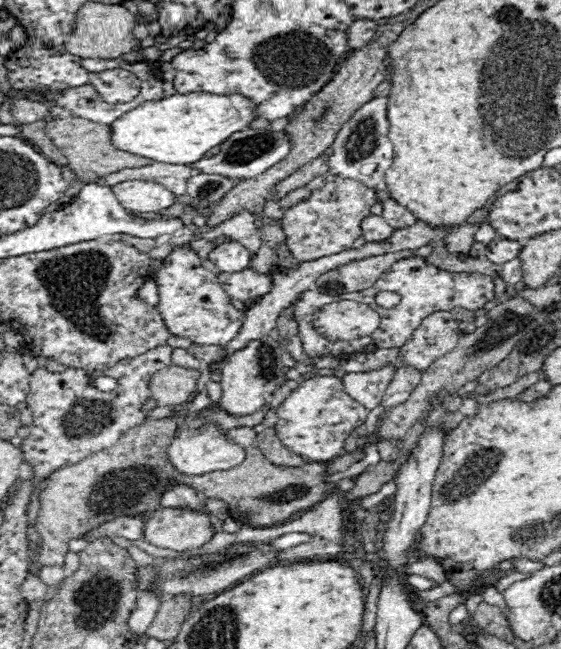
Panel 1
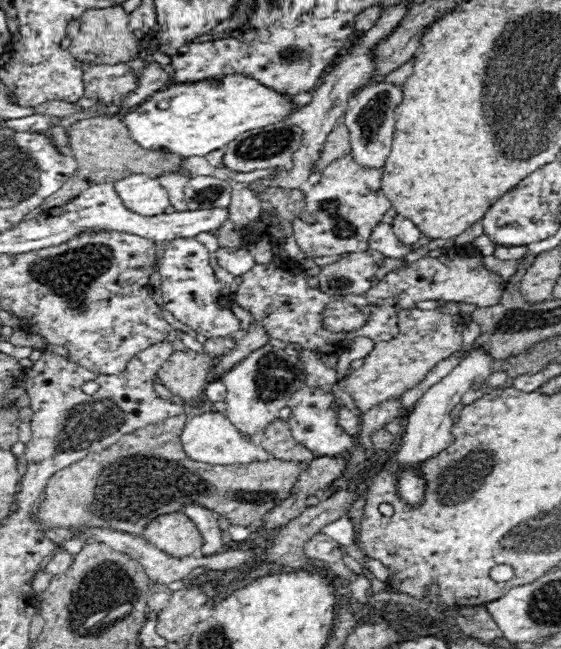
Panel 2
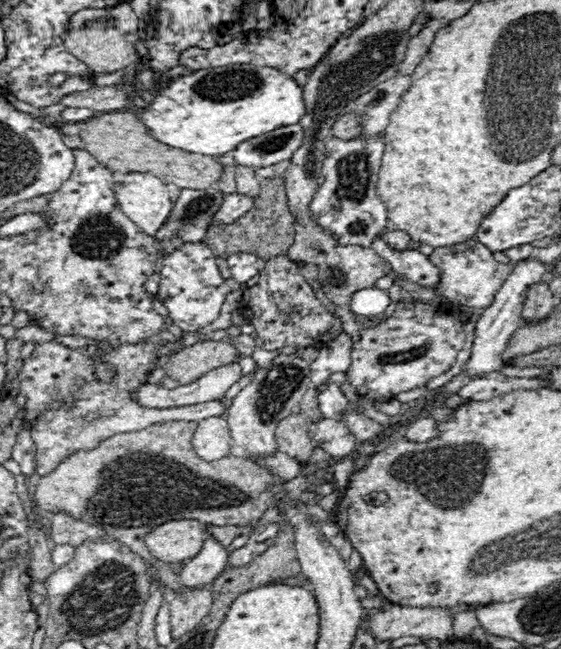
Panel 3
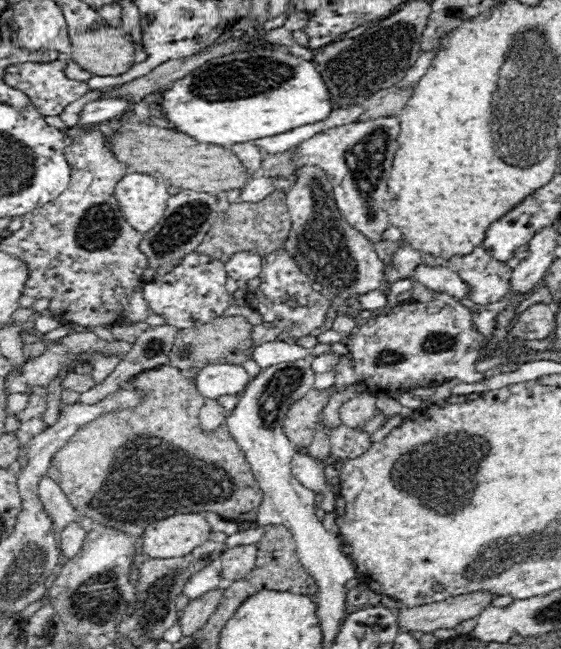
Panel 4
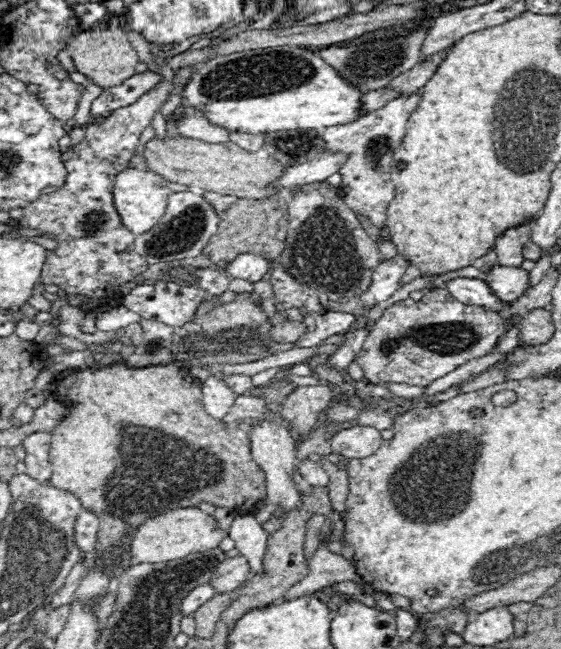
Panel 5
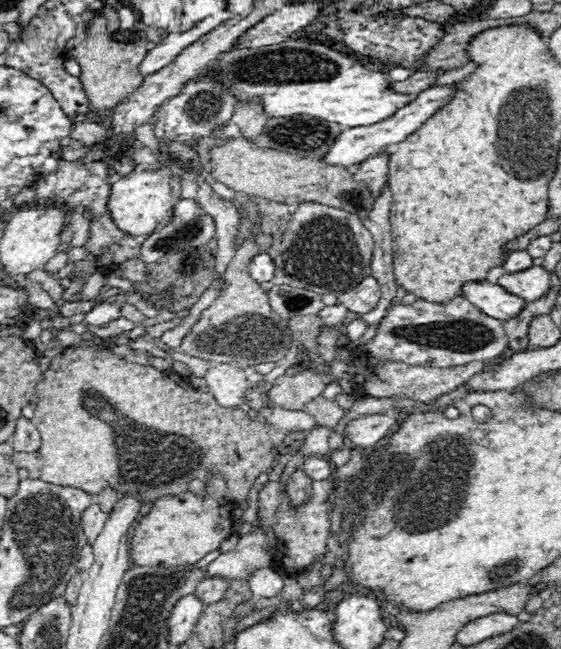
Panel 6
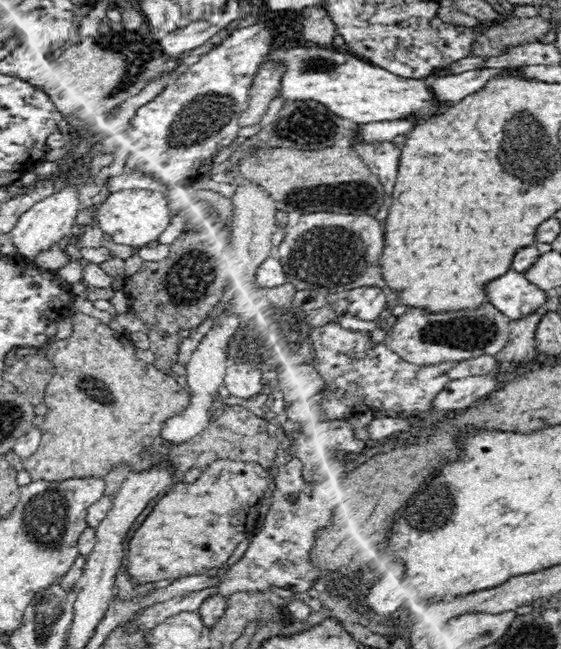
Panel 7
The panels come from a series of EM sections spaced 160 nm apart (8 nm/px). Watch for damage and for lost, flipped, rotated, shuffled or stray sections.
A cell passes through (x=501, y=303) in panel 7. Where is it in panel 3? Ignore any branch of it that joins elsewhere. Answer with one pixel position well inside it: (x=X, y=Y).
(x=420, y=271)

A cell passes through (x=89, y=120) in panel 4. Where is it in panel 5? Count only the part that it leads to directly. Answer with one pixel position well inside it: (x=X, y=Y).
(x=129, y=93)

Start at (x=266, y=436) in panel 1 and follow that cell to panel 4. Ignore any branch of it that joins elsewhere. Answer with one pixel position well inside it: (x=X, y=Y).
(x=299, y=426)

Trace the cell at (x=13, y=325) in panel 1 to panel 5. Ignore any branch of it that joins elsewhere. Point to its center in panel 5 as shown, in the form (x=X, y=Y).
(x=94, y=256)

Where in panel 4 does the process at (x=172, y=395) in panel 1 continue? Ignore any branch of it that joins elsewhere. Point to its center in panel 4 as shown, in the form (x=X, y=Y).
(x=228, y=340)

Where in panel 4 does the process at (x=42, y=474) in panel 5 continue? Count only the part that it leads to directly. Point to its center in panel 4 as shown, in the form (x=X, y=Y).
(x=56, y=502)

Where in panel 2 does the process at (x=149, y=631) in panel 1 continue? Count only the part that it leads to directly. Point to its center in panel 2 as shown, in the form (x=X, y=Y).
(x=179, y=619)

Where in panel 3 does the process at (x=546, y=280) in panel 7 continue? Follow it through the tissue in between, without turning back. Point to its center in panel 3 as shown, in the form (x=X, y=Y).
(x=471, y=277)

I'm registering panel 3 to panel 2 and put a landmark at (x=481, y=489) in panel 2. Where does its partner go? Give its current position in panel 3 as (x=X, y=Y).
(x=481, y=491)

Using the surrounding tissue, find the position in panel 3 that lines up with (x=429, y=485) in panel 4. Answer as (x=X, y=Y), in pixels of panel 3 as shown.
(x=428, y=485)

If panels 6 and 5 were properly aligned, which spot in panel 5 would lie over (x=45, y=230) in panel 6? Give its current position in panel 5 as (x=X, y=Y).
(x=45, y=232)

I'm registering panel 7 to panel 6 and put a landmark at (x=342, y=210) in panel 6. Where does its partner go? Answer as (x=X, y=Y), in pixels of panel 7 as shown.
(x=346, y=209)

